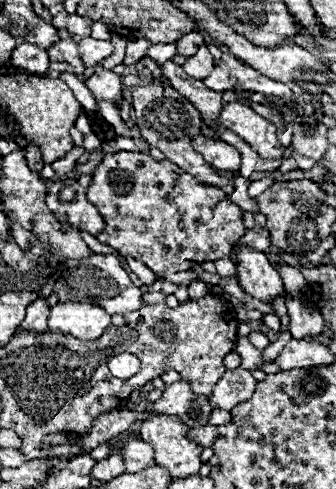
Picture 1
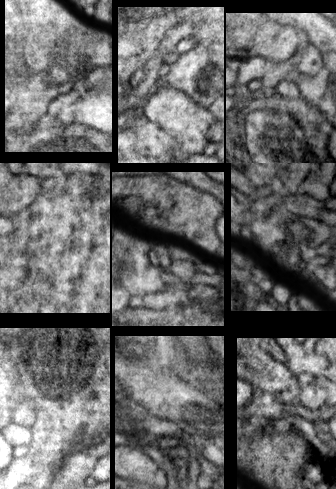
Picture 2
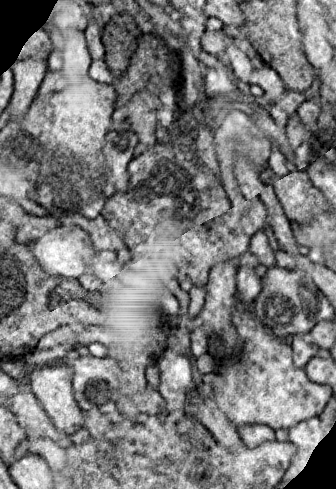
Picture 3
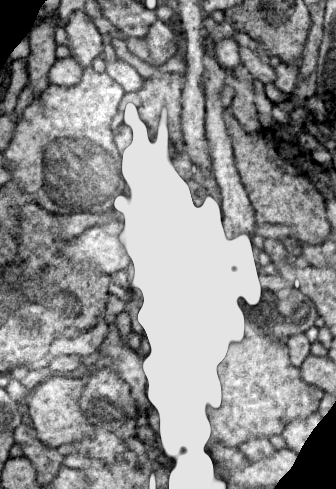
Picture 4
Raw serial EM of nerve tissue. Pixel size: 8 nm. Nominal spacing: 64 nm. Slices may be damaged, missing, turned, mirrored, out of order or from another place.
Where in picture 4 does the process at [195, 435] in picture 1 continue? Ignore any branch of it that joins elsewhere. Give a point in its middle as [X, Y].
[108, 446]

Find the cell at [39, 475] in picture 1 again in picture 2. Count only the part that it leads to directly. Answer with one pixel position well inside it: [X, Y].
[62, 351]

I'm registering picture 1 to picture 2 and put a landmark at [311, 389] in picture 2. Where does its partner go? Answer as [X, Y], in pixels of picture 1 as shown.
[74, 46]

